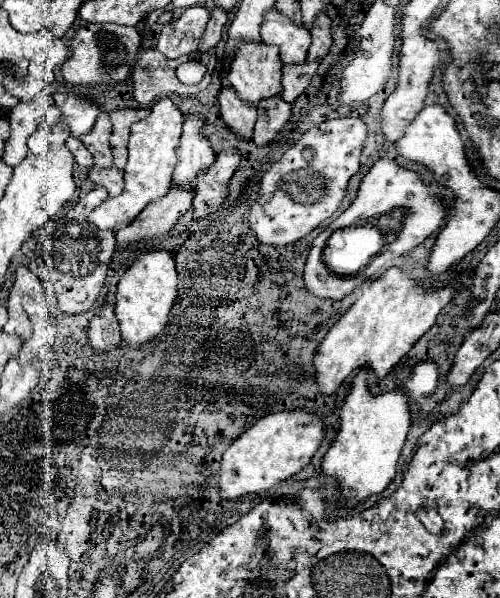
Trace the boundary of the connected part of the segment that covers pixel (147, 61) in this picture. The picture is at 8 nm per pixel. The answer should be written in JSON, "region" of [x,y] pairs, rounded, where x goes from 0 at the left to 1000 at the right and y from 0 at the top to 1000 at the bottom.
{"region":[[[290,80],[274,90],[274,104],[266,110],[266,144],[270,144],[270,167],[278,177],[298,177],[322,161],[342,161],[354,157],[358,164],[378,164],[402,151],[410,151],[422,137],[422,124],[430,114],[430,97],[422,90],[406,94],[410,107],[418,110],[410,130],[398,140],[370,144],[354,134],[350,117],[358,107],[370,104],[362,100],[334,100],[314,80]]]}

